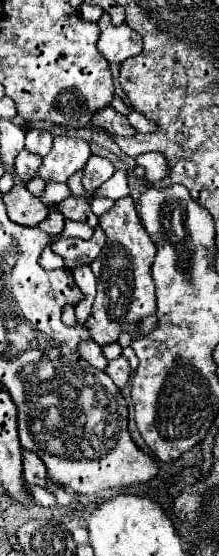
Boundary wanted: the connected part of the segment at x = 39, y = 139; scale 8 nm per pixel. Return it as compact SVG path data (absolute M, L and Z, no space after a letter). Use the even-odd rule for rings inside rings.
M31 129L27 135L25 135L25 149L29 153L35 153L35 155L41 155L45 157L51 149L51 143L53 143L53 135L49 131L39 131L39 129Z

